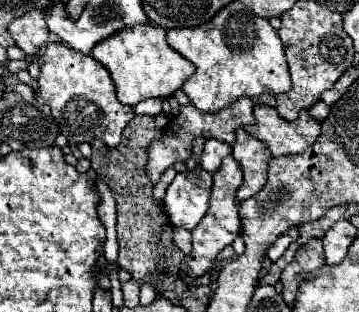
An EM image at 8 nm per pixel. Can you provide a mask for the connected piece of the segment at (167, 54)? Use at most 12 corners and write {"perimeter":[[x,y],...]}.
{"perimeter":[[141,23],[91,51],[135,105],[169,97],[195,67]]}

